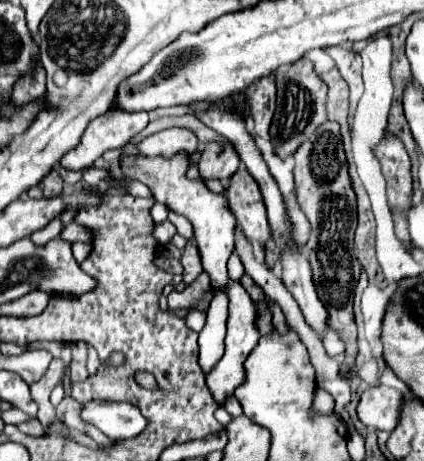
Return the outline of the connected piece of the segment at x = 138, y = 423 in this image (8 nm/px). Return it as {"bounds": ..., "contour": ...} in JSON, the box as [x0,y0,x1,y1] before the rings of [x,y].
{"bounds":[81,400,147,440],"contour":[[[91,400],[83,404],[81,416],[85,422],[99,428],[111,440],[135,438],[147,426],[147,420],[139,412],[139,408],[129,402]]]}

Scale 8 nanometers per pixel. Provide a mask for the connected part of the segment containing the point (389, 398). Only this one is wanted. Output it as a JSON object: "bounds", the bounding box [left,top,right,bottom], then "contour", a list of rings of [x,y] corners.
{"bounds":[357,386,403,432],"contour":[[[377,386],[363,392],[361,402],[357,406],[357,414],[365,426],[391,432],[399,424],[401,404],[403,394],[399,390],[389,386]]]}

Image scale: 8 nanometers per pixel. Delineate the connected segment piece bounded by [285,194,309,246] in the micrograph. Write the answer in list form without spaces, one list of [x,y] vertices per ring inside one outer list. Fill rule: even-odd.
[[[285,196],[285,204],[287,204],[287,214],[291,218],[291,224],[293,224],[293,240],[299,244],[299,246],[305,246],[305,234],[303,230],[309,230],[309,222],[305,220],[303,212],[297,208],[297,202],[295,202],[295,196]]]

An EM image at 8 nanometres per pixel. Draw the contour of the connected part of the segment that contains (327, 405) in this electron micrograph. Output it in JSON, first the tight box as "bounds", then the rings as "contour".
{"bounds":[313,388,335,414],"contour":[[[319,388],[319,390],[317,390],[317,396],[315,396],[315,400],[313,400],[313,410],[315,410],[315,412],[321,412],[321,414],[331,414],[333,408],[335,408],[333,396],[331,396],[329,392],[325,392],[325,390]]]}

